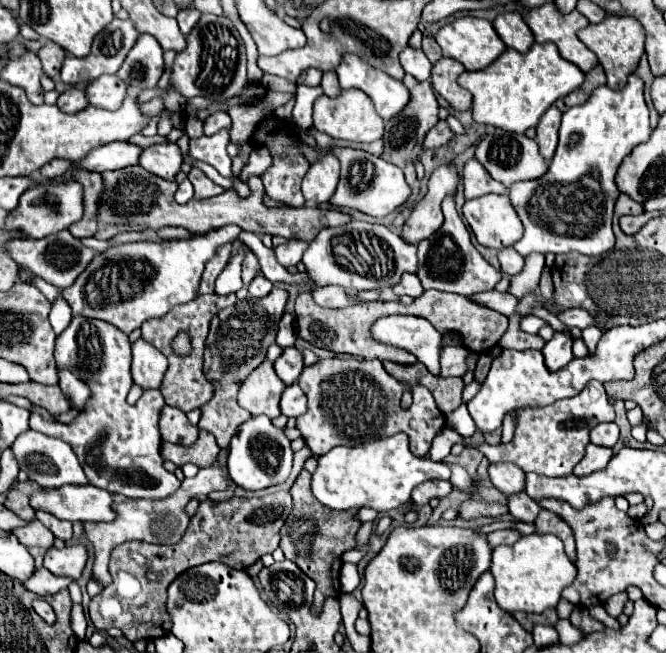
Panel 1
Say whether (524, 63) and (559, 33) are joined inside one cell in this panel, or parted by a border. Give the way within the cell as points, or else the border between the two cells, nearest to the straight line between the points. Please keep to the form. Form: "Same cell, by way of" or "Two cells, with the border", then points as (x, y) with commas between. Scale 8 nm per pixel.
Two cells, with the border (535, 42), (541, 44), (554, 42), (561, 56), (569, 60), (569, 62), (573, 62), (575, 66), (581, 69), (581, 72), (585, 73)

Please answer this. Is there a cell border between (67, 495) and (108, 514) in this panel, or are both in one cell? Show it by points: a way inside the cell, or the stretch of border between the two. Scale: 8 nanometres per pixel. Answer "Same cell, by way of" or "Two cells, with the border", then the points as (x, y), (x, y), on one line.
Same cell, by way of (84, 513)

